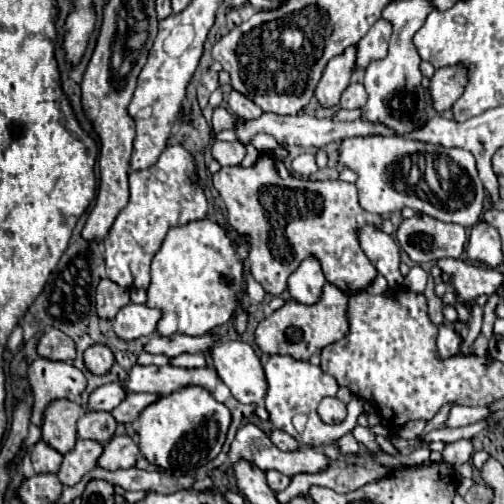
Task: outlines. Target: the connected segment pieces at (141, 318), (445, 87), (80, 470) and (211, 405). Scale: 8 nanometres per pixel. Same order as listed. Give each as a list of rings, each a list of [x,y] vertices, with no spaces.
[[[129,303],[119,309],[119,313],[113,319],[113,331],[119,339],[131,341],[139,339],[141,335],[155,333],[155,327],[161,319],[159,309],[149,309],[147,305],[135,305]]]
[[[463,63],[441,67],[435,71],[435,75],[431,77],[429,91],[431,91],[433,105],[437,111],[451,109],[451,105],[463,95],[469,81],[467,73],[469,69]]]
[[[77,439],[75,449],[63,457],[57,477],[65,487],[79,483],[81,477],[97,465],[97,459],[101,457],[101,453],[103,453],[103,443],[99,445],[99,441]]]
[[[183,387],[165,395],[139,417],[139,451],[145,459],[173,475],[195,475],[197,467],[213,461],[225,441],[231,413],[203,387]]]

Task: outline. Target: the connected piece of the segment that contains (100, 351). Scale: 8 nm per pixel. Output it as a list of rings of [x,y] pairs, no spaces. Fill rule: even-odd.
[[[95,345],[85,351],[85,367],[95,375],[109,373],[113,363],[115,363],[115,357],[113,357],[111,349],[105,345]]]

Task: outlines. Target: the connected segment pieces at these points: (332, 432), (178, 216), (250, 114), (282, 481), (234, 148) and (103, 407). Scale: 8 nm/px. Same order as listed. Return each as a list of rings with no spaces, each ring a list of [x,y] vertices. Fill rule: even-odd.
[[[271,355],[269,361],[265,363],[265,377],[269,383],[265,407],[271,415],[271,425],[275,429],[289,433],[299,445],[317,447],[317,445],[327,445],[337,441],[341,435],[352,432],[357,425],[357,418],[364,412],[364,400],[355,396],[354,410],[347,410],[344,422],[335,425],[323,423],[317,415],[317,405],[323,397],[335,395],[339,385],[321,367],[311,365],[309,361],[299,361],[299,359],[293,359],[291,355]]]
[[[167,147],[155,165],[143,171],[129,173],[131,199],[127,207],[117,215],[109,235],[105,237],[105,265],[107,277],[119,287],[147,289],[149,265],[155,251],[161,247],[167,231],[177,225],[187,225],[195,219],[205,219],[208,201],[200,184],[195,159],[181,147]]]
[[[231,91],[231,95],[229,95],[229,107],[231,107],[231,111],[235,113],[235,115],[239,115],[241,119],[257,119],[263,111],[249,99],[249,97],[245,97],[243,93],[239,93],[239,91]]]
[[[267,471],[267,485],[273,489],[273,491],[283,491],[287,485],[289,485],[289,477],[279,473],[279,471]]]
[[[215,141],[211,155],[219,161],[219,165],[239,165],[245,157],[245,145],[241,145],[239,141]]]
[[[109,383],[95,389],[89,395],[89,409],[91,411],[111,411],[127,397],[127,389],[121,383]]]

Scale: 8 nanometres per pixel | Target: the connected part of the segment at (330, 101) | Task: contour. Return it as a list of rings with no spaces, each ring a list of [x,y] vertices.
[[[349,45],[341,55],[335,55],[329,59],[323,77],[315,89],[315,97],[323,107],[335,107],[339,105],[339,95],[347,89],[351,73],[355,69],[357,59],[357,47]]]

